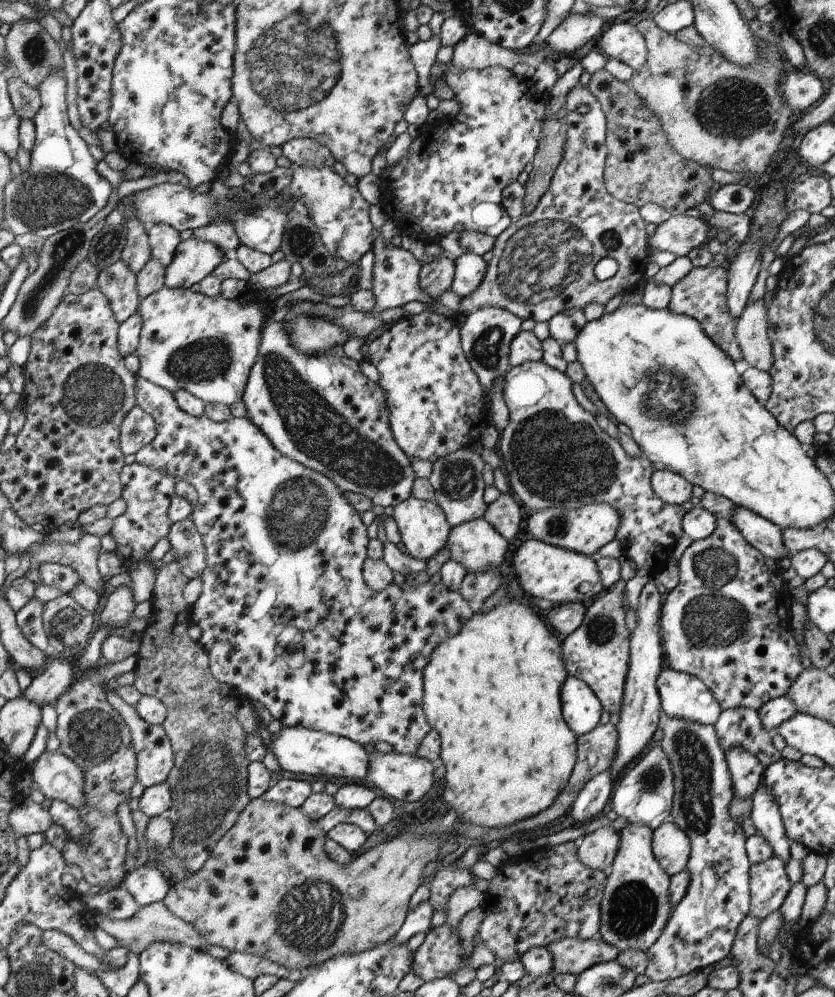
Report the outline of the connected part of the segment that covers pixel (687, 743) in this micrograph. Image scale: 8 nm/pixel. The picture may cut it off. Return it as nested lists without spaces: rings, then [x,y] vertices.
[[[668,717],[662,724],[662,740],[658,744],[666,753],[673,770],[675,793],[669,820],[676,823],[691,842],[691,853],[685,868],[689,872],[687,891],[673,908],[658,940],[647,950],[646,976],[652,981],[665,981],[712,966],[731,954],[738,925],[749,914],[749,870],[752,864],[745,849],[747,836],[742,824],[732,819],[728,811],[735,794],[725,752],[719,743],[715,726]]]

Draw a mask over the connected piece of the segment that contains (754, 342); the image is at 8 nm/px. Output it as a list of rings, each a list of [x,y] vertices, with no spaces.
[[[763,299],[748,303],[735,324],[735,337],[743,358],[752,367],[769,372],[774,355],[767,333],[767,308]]]

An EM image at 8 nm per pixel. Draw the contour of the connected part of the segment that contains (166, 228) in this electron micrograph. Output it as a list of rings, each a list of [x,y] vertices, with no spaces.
[[[170,225],[147,226],[152,258],[160,261],[165,268],[173,261],[177,246],[181,243],[180,233]]]

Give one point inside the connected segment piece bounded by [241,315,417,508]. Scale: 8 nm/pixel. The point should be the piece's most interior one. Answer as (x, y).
(321, 410)

